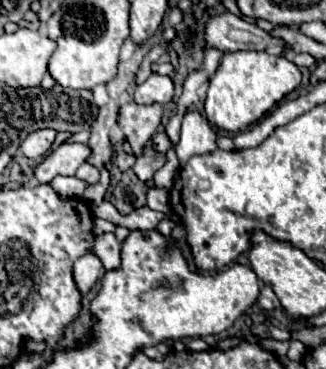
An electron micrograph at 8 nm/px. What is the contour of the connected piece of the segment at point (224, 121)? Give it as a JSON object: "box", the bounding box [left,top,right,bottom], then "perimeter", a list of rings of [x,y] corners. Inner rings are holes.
{"box":[204,52,300,132],"perimeter":[[[228,52],[218,70],[210,76],[204,102],[206,118],[220,130],[240,132],[260,120],[276,102],[290,94],[300,84],[300,70],[286,58],[276,58],[268,52]]]}

